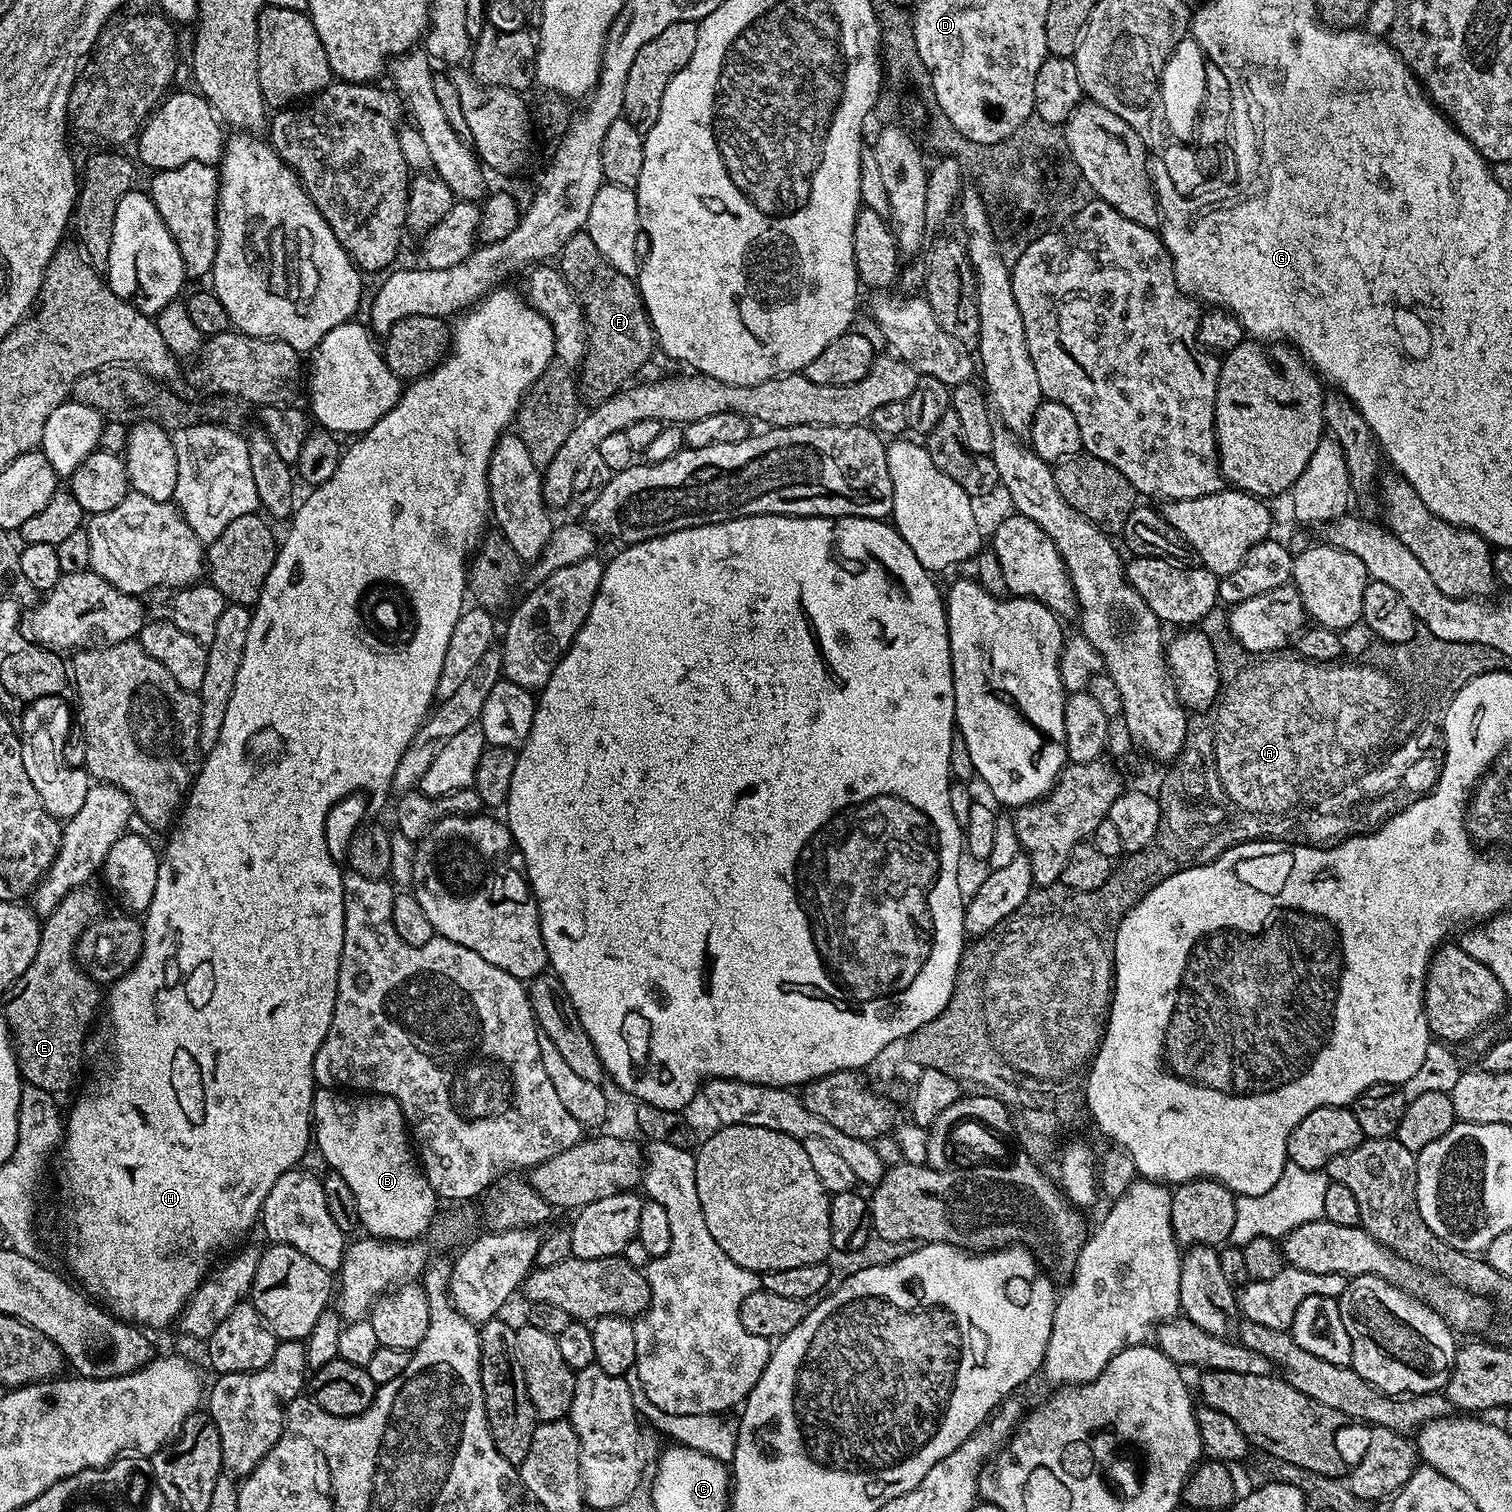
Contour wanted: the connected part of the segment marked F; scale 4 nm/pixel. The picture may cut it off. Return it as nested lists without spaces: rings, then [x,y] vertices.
[[[587,230],[574,234],[566,246],[562,246],[558,257],[560,273],[574,290],[584,307],[584,321],[588,323],[588,351],[582,365],[582,384],[596,395],[607,398],[616,395],[626,382],[652,356],[657,347],[652,323],[644,309],[637,281],[622,274],[602,258],[594,238]]]

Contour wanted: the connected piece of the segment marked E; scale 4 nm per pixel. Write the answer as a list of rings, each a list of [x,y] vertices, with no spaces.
[[[75,888],[49,916],[43,917],[36,961],[2,996],[2,1020],[12,1034],[21,1077],[53,1094],[66,1091],[79,1078],[84,1064],[84,1043],[96,1011],[102,1008],[101,985],[76,959],[80,935],[101,915],[100,900],[90,889]]]

